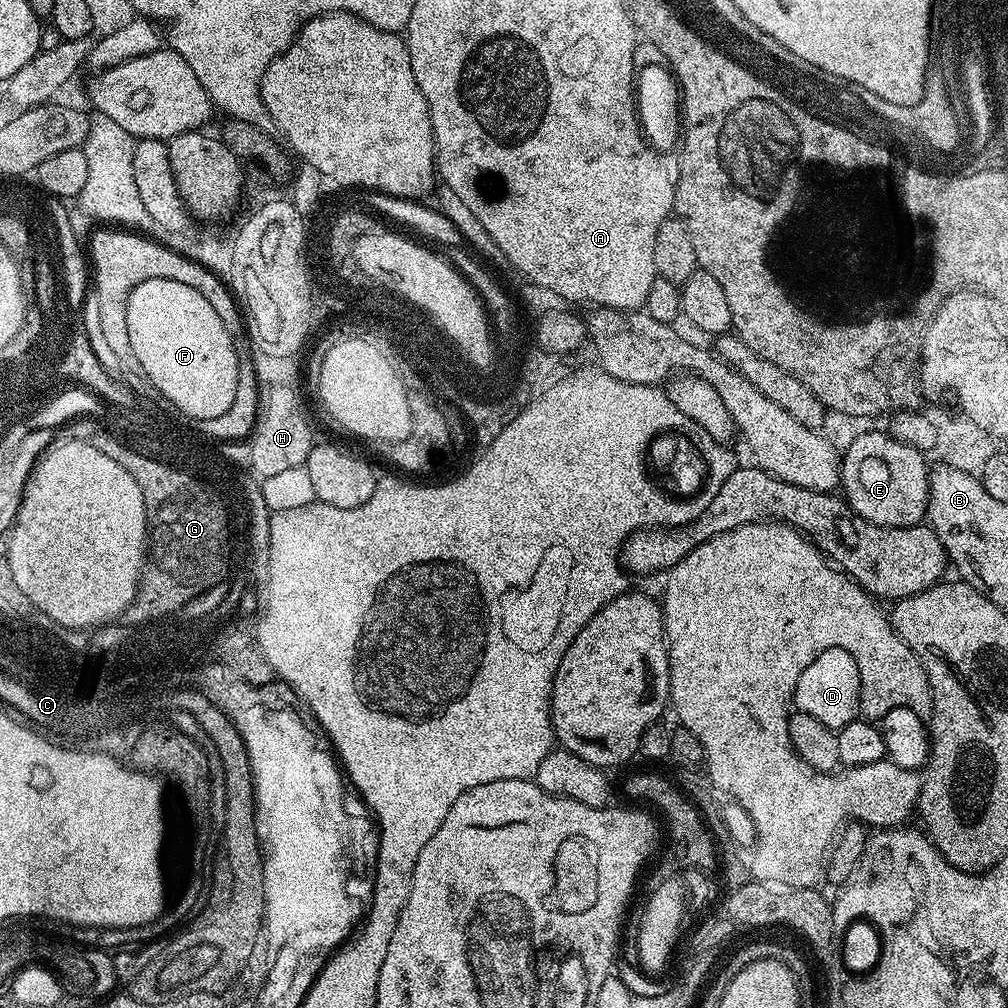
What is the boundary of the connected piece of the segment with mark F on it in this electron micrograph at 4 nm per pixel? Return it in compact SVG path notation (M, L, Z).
M150 278L150 282L144 283L137 289L137 299L140 304L128 303L128 324L122 332L132 332L132 345L129 348L136 348L136 356L144 360L144 368L148 368L148 383L153 389L157 388L165 396L167 403L180 404L180 414L184 412L196 412L196 416L216 416L216 412L224 412L228 404L232 404L232 392L236 392L236 356L232 356L232 344L228 344L228 336L224 336L224 328L220 328L220 320L216 320L216 312L212 312L214 306L208 308L204 304L206 298L200 300L202 295L196 296L192 288L184 288L184 284L168 284L168 280L161 278Z

